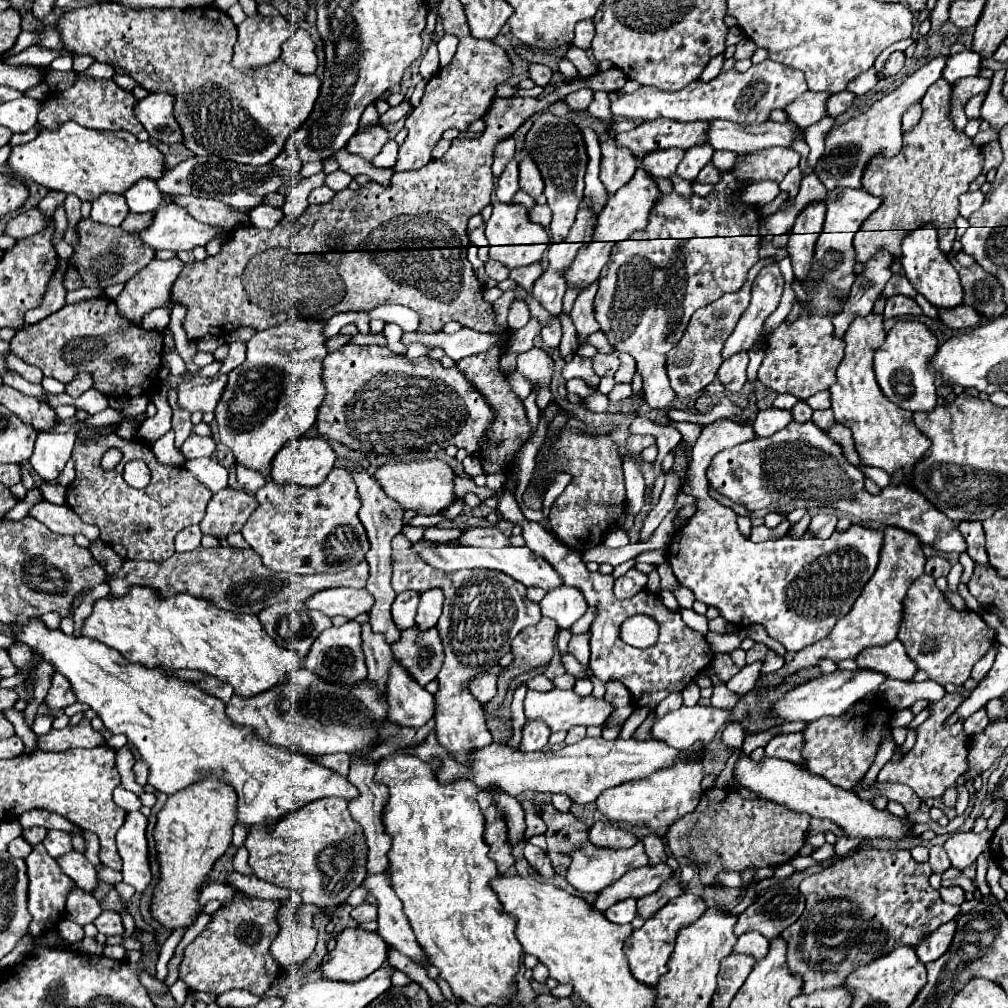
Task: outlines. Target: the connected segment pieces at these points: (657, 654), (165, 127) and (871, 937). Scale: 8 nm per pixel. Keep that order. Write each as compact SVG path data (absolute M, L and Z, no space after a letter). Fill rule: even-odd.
M506 493L506 497L502 497L502 501L498 501L498 511L502 513L502 517L518 527L522 527L522 537L526 547L530 547L534 553L538 553L540 557L544 557L562 577L562 581L566 585L578 587L588 605L596 605L598 607L598 617L594 619L590 631L592 631L592 639L590 639L590 669L594 673L594 677L600 679L602 685L610 683L610 681L620 681L632 695L636 707L648 707L650 713L648 717L642 721L642 725L634 731L632 739L636 741L646 741L650 739L650 731L652 731L652 723L654 723L654 709L656 705L668 697L670 693L680 693L698 673L706 671L708 665L712 663L712 649L708 647L706 639L702 633L690 629L680 613L670 611L664 607L664 603L660 601L660 597L656 593L650 593L648 589L636 593L630 599L616 599L612 593L612 585L614 585L614 577L610 575L602 575L602 573L592 573L586 569L586 563L582 561L582 553L574 551L566 545L562 545L562 541L558 541L550 531L544 529L542 523L538 521L530 521L522 515L520 505L514 499L514 493ZM638 613L646 613L650 617L654 617L660 623L660 639L656 645L648 647L648 649L636 649L630 647L622 641L620 637L620 627L622 623Z
M150 93L136 105L136 117L152 139L162 143L182 143L182 129L174 119L174 97L170 93Z
M862 849L800 883L806 897L802 917L780 935L788 943L788 965L802 975L804 993L838 987L862 965L888 955L898 945L916 945L926 933L954 919L960 907L942 901L930 887L930 865L912 859L910 851Z

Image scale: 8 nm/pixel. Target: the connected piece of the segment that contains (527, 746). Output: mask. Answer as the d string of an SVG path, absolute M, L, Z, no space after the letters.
M528 721L524 727L520 751L544 751L548 745L548 735L548 725L542 725L542 721Z

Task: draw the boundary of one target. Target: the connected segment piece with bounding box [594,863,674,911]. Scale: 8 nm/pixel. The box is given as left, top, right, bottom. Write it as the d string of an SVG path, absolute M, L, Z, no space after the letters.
M666 863L644 865L638 871L626 873L626 877L618 879L614 885L610 885L610 889L604 889L602 893L598 893L598 899L594 901L594 905L600 911L604 911L606 907L610 907L622 899L628 899L628 897L640 899L644 895L654 893L672 875L674 875L674 871Z

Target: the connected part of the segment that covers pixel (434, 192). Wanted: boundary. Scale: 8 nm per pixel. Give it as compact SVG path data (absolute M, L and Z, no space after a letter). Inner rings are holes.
M612 67L608 71L600 71L598 75L586 81L576 79L574 83L561 83L544 99L534 99L534 97L500 99L496 97L494 105L490 107L490 113L486 115L486 131L478 139L462 139L462 137L454 139L442 159L432 159L426 167L418 171L394 173L388 187L376 181L370 181L362 185L358 191L344 189L336 193L332 201L328 203L310 205L290 225L288 225L288 217L282 217L278 225L271 230L257 228L253 225L238 227L236 231L232 231L230 239L222 245L218 255L214 257L208 255L202 263L194 261L194 263L184 265L178 281L174 283L172 301L188 307L186 323L184 323L188 339L198 341L206 333L226 337L238 327L254 327L256 331L262 331L268 327L276 327L292 317L302 317L308 321L326 321L332 315L342 313L342 311L370 311L384 303L398 303L398 305L406 305L414 309L420 315L418 333L438 333L448 321L458 321L464 327L470 327L474 331L501 333L500 345L497 344L485 352L465 357L458 361L456 366L474 387L492 387L492 389L478 389L478 393L486 397L488 405L492 407L494 419L484 435L486 445L482 445L482 449L478 449L474 455L480 459L486 475L504 471L504 467L512 463L514 453L524 445L530 433L530 425L526 421L522 401L510 391L506 377L498 373L498 361L507 351L507 348L501 350L501 347L507 346L510 340L508 328L496 329L492 305L484 301L484 285L478 281L470 261L466 259L466 249L462 249L470 245L466 225L472 215L480 213L486 205L490 205L490 195L494 191L492 161L494 161L494 149L500 141L508 139L530 115L534 115L536 111L542 111L548 105L548 101L552 103L552 97L556 101L584 85L594 91L600 91L600 89L620 91L624 83L626 83L626 75L618 67ZM332 239L342 241L342 247L338 251L350 251L350 253L330 251L328 241ZM388 249L402 249L402 251L366 253L366 251L388 251Z

